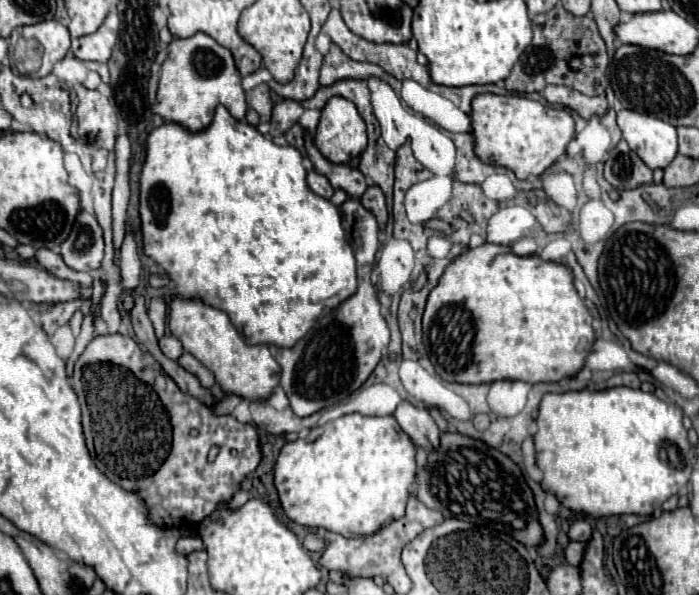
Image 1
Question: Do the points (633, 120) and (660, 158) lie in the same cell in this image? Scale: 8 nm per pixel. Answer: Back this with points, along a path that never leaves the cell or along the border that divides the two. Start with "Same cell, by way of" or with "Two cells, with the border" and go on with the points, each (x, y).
Same cell, by way of (660, 152)

